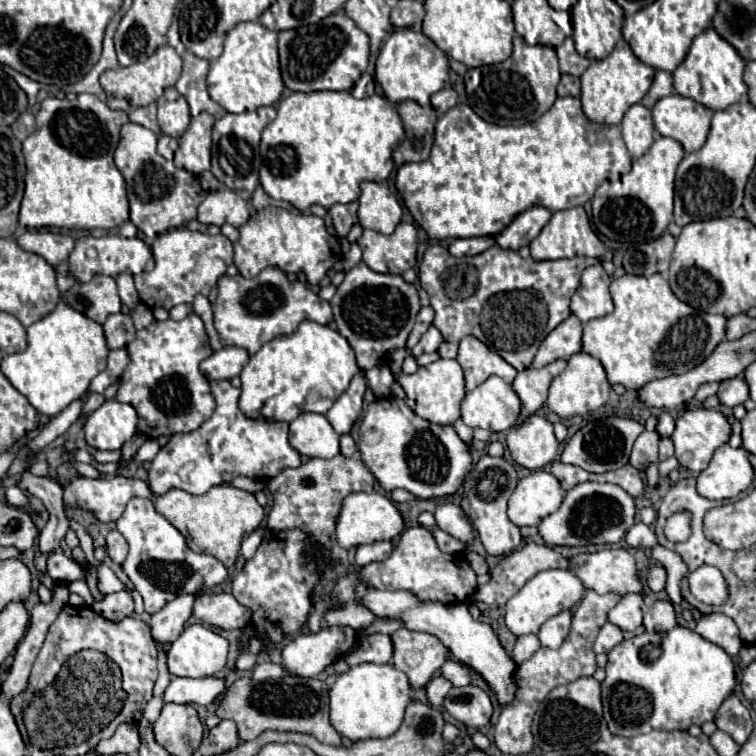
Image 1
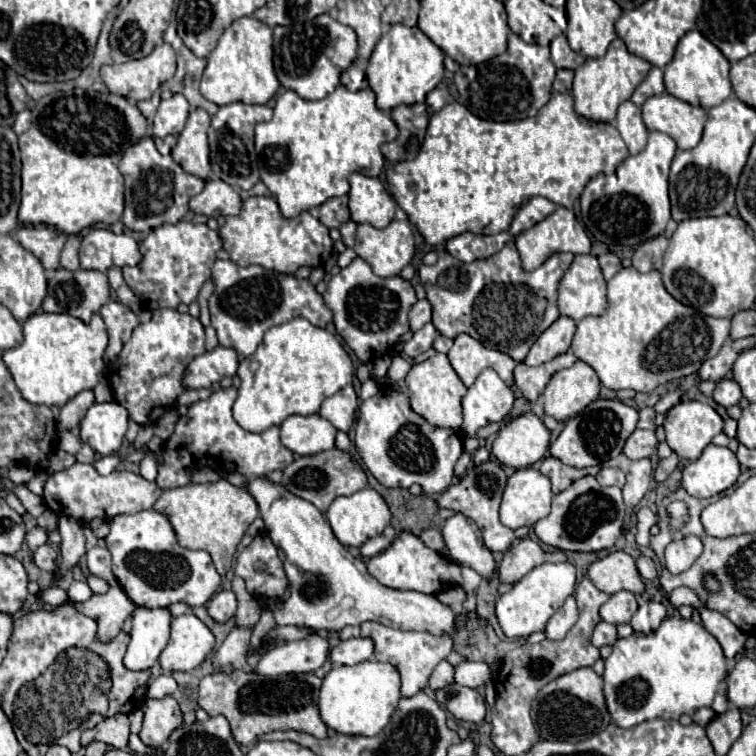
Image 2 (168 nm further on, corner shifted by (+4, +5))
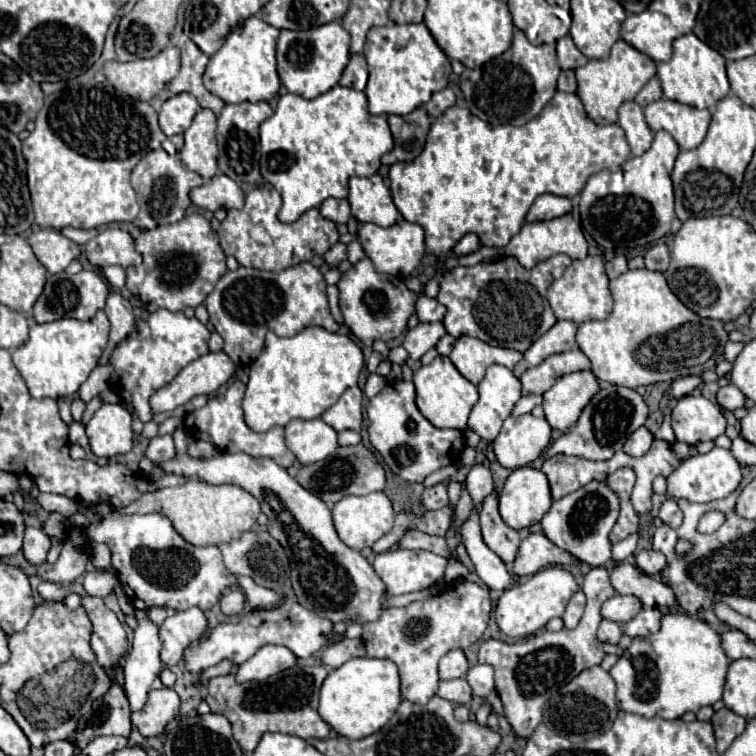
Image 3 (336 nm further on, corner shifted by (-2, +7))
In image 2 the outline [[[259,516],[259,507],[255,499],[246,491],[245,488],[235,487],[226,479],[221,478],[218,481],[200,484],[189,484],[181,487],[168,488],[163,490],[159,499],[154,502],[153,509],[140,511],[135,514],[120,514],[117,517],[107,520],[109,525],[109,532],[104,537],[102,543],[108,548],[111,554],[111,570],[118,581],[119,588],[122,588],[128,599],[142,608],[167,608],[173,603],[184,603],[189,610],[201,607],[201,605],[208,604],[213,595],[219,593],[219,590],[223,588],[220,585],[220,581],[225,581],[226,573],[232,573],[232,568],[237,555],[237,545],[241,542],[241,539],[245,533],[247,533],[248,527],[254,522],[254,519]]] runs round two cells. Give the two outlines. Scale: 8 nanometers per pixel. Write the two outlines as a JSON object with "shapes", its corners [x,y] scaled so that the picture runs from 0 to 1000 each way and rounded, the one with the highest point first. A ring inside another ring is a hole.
{"shapes":[[[[296,632],[283,639],[250,640],[216,648],[202,672],[221,684],[238,722],[275,729],[286,754],[296,765],[300,763],[299,758],[307,758],[315,718],[343,683],[343,671],[333,655]]],[[[202,673],[179,680],[159,680],[142,688],[144,704],[135,718],[147,733],[147,754],[169,792],[188,804],[221,804],[229,798],[243,798],[250,807],[275,799],[282,787],[295,778],[296,763],[288,758],[275,729],[245,726],[235,718],[231,705],[216,677]]]]}

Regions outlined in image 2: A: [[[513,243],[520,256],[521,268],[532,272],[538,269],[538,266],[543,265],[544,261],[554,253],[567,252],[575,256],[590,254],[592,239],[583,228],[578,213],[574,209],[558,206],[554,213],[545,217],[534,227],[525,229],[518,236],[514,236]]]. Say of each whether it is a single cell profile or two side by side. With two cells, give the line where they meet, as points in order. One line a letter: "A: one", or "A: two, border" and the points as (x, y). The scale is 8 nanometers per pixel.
A: one

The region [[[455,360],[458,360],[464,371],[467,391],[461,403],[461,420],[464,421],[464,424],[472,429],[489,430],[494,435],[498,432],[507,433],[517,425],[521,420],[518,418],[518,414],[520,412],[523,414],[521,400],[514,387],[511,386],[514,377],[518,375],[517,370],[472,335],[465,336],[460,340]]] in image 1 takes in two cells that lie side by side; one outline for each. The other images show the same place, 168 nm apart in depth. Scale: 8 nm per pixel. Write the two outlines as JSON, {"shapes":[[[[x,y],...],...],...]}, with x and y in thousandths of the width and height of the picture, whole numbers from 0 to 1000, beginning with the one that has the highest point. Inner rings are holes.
{"shapes":[[[[624,443],[608,450],[602,476],[614,491],[616,517],[627,516],[652,496],[660,497],[671,508],[679,507],[680,499],[685,496],[684,489],[667,474]]],[[[648,497],[640,507],[630,511],[627,516],[618,517],[610,533],[610,556],[624,567],[636,566],[647,569],[653,575],[659,571],[675,570],[688,558],[688,545],[692,548],[689,529],[680,512],[671,508],[660,497]]]]}

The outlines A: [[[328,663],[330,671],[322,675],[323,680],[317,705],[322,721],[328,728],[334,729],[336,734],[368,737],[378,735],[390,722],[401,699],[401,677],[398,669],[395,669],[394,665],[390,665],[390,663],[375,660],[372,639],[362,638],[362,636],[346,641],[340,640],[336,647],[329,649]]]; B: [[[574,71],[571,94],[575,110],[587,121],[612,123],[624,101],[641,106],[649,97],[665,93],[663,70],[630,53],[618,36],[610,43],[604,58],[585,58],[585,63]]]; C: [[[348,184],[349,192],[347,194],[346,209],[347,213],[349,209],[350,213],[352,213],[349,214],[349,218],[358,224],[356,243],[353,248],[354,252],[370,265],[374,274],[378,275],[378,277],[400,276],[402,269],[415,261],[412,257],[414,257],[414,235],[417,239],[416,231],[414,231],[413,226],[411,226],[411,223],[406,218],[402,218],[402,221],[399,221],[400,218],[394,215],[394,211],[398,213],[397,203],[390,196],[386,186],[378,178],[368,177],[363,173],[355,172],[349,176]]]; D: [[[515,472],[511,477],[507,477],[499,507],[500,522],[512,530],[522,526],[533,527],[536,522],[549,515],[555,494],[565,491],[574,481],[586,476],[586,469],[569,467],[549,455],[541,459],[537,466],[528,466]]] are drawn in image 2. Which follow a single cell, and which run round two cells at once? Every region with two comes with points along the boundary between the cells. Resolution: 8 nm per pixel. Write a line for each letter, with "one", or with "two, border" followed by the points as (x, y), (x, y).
A: two, border (374, 660), (362, 660), (352, 665), (333, 665), (330, 667)
B: two, border (652, 66), (631, 93), (629, 100)
C: two, border (397, 218), (393, 219), (384, 228), (377, 228), (367, 222), (358, 224)
D: two, border (537, 465), (538, 469), (550, 481), (550, 488), (554, 494)

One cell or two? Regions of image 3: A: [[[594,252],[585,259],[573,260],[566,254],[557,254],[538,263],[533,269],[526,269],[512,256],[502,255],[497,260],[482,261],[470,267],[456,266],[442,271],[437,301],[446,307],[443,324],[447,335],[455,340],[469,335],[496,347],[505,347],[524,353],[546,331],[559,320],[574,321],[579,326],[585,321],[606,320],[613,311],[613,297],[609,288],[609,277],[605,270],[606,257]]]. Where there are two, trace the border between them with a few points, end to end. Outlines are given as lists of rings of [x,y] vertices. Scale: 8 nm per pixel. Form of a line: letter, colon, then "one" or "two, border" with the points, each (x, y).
A: two, border (572, 259), (571, 263), (546, 292), (549, 306), (559, 319)

